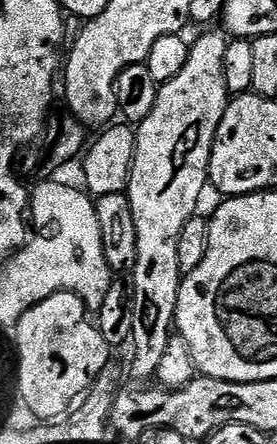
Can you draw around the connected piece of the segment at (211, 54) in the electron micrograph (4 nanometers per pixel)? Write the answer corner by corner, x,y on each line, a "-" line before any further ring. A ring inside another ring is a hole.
207,29
196,43
190,44
189,61
185,61
185,69
177,73
168,83
162,84
157,93
157,101
153,105
153,113
138,124
135,133
135,160
131,170
131,180
125,192
131,212
133,225
137,225
137,265
130,272
129,279
135,288
133,293
133,333
129,340
131,351
131,371
136,380
151,381
157,376
157,365
161,365
161,356
173,334
175,314
177,313
177,293
183,284
184,271
177,257
177,249
181,245
181,229
189,225
189,221
200,210
199,198
203,190
208,190
207,170
211,160
213,141
217,133
217,125
221,125
221,117
225,117
225,109
229,102
229,92
225,85
225,49
229,42
222,30

